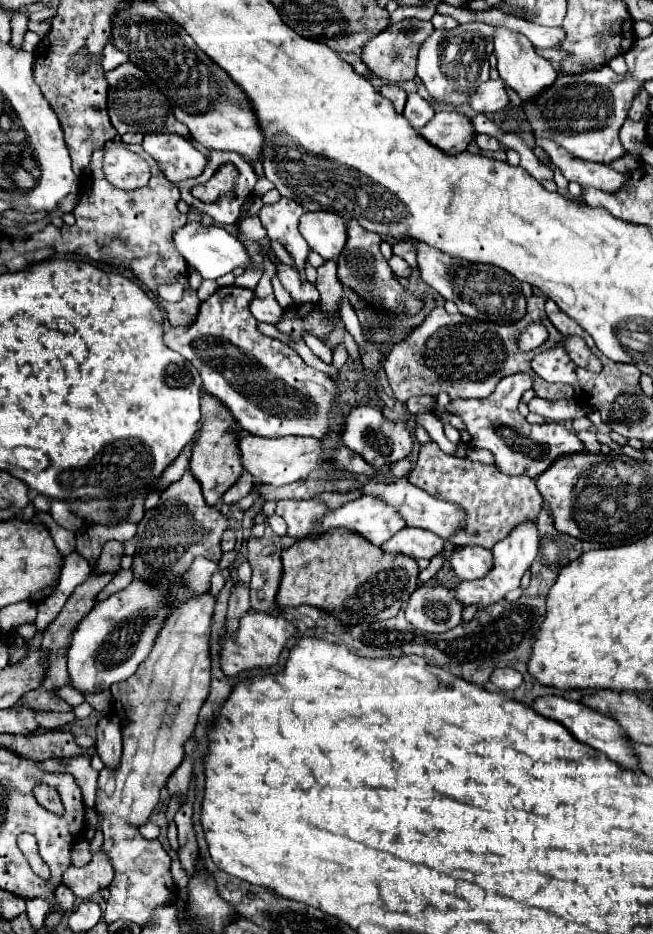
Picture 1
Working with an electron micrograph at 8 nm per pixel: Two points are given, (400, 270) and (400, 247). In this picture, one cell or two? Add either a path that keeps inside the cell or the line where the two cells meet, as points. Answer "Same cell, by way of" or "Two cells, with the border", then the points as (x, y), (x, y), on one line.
Two cells, with the border (393, 256), (398, 256), (404, 259), (404, 261), (406, 261), (406, 263), (408, 263), (408, 265), (412, 269)

